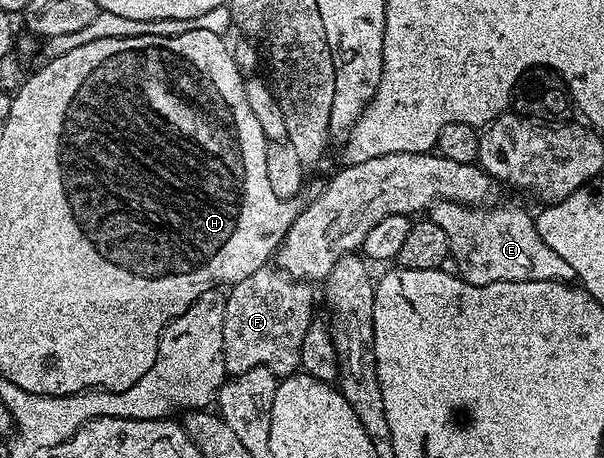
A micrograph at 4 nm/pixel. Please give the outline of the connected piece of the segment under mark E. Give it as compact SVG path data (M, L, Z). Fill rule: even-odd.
M438 201L431 208L431 218L435 225L439 225L447 233L447 241L449 242L449 254L453 255L456 261L459 261L459 276L465 282L471 285L479 285L486 287L495 281L551 281L558 280L562 283L572 284L577 279L575 269L571 269L571 265L567 265L567 261L563 261L563 257L559 257L559 253L555 253L555 249L547 246L547 241L543 241L543 237L539 237L539 229L532 214L528 215L521 207L493 207L494 205L482 205L479 207L466 207L463 203L451 203L448 201Z

